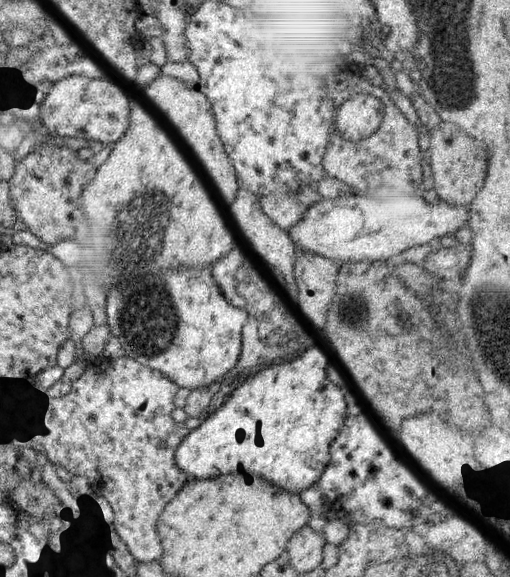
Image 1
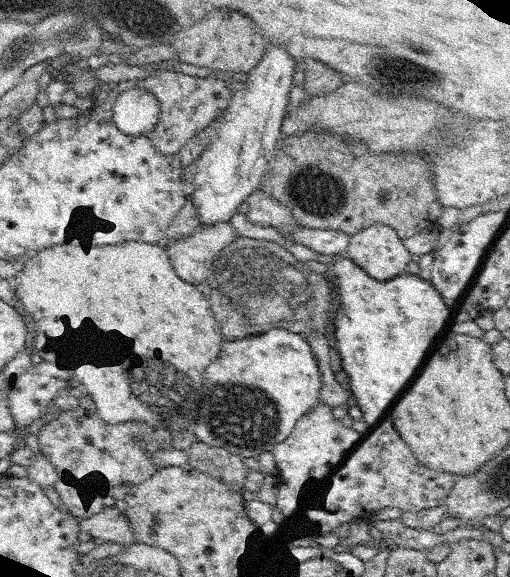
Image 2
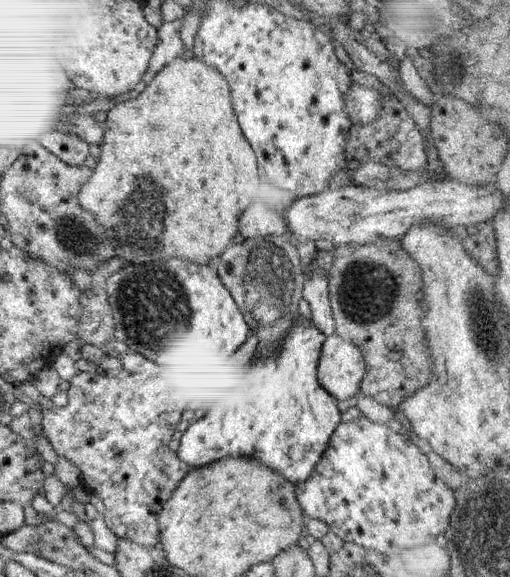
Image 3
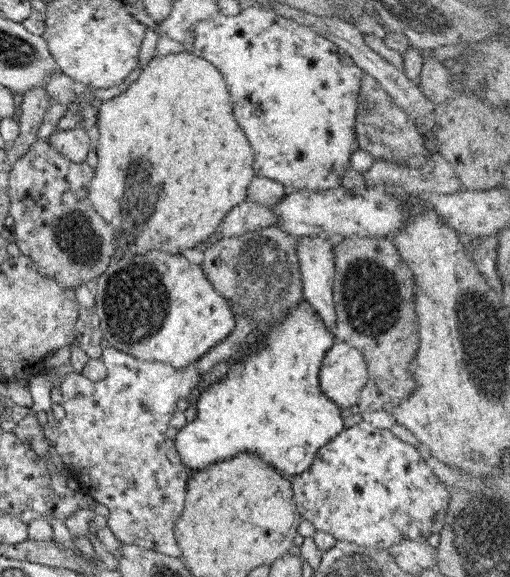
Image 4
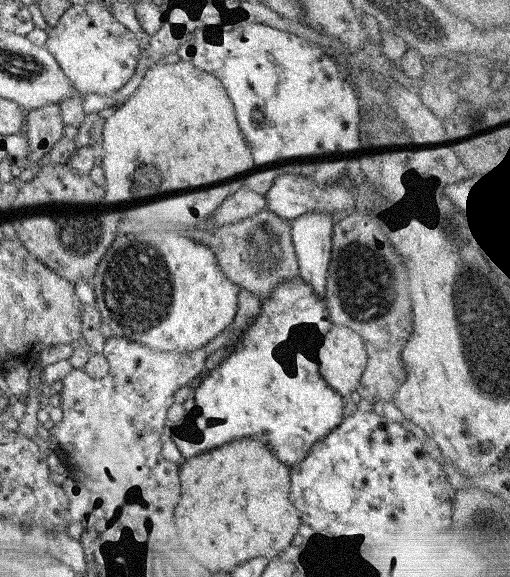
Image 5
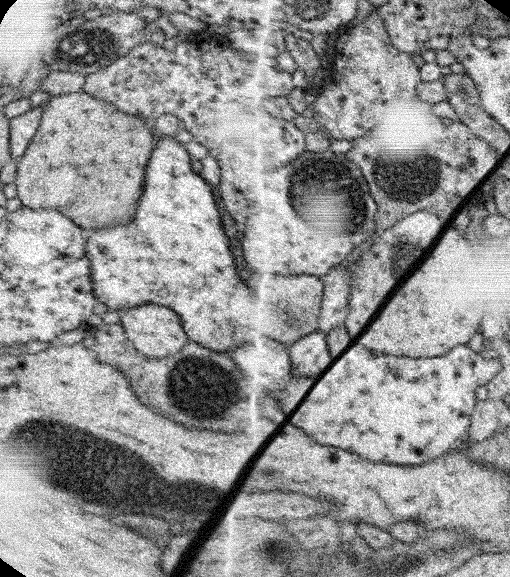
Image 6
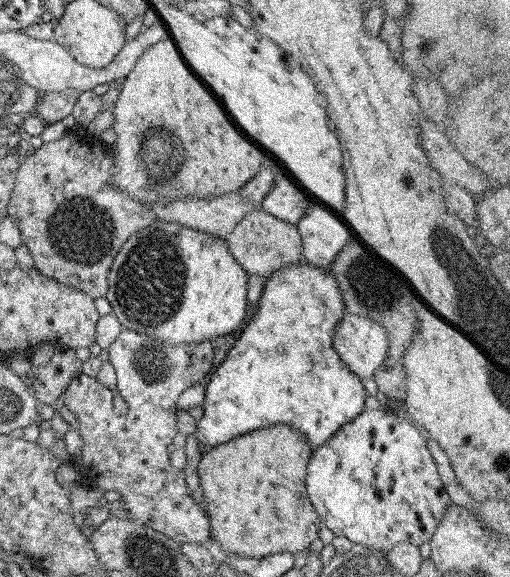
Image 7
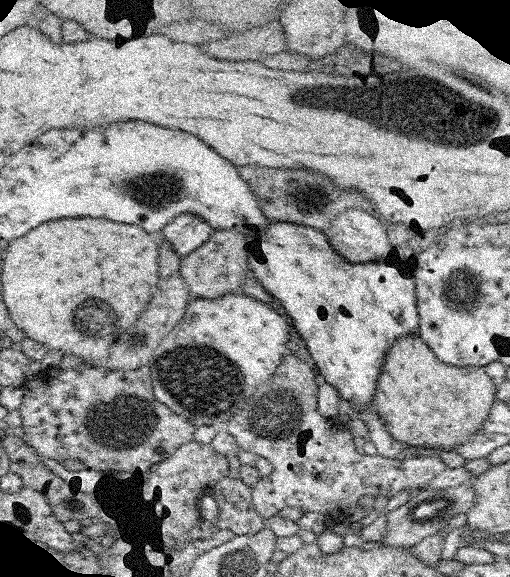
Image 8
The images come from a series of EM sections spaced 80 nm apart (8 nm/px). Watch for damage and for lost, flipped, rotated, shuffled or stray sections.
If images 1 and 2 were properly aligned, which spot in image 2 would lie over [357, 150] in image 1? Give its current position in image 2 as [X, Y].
[165, 125]

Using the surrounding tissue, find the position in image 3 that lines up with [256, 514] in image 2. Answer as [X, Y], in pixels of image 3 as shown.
[59, 361]

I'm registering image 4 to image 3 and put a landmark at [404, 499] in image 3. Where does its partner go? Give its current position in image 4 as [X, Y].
[397, 497]

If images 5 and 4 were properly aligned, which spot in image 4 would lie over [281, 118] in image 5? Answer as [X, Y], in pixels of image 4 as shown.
[278, 103]

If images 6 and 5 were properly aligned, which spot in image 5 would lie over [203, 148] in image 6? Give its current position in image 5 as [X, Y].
[168, 413]

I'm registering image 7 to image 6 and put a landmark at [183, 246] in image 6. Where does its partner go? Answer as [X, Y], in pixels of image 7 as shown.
[270, 374]

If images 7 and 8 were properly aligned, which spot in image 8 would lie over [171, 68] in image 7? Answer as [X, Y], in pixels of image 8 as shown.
[36, 267]

